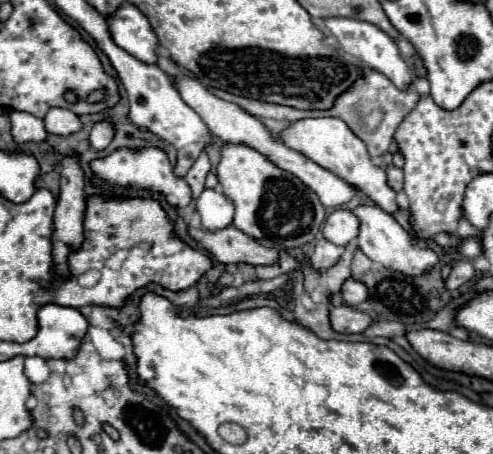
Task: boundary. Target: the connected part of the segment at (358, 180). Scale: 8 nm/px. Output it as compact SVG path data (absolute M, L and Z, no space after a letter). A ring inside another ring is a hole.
M304 118L304 120L298 120L298 122L290 124L282 132L280 138L290 148L302 152L304 156L314 160L322 168L334 172L344 182L356 186L356 190L360 190L358 192L360 196L370 198L376 206L380 206L388 214L398 212L400 206L396 202L396 190L388 186L386 170L382 170L376 164L372 164L370 154L366 154L366 144L340 118Z

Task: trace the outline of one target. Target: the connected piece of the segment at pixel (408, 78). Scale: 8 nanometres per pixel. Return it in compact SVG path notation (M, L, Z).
M328 18L326 20L326 28L338 38L340 46L344 52L360 58L362 62L366 62L368 66L372 66L374 70L382 72L386 78L390 78L394 82L394 86L398 86L400 90L408 90L408 86L414 80L414 72L410 70L408 62L402 58L398 44L378 26L370 24L370 22L362 22L362 20L352 20L352 18Z

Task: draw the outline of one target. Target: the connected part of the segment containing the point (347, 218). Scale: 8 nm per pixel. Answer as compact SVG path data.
M338 208L336 212L332 212L326 218L322 234L332 244L346 246L350 240L354 240L358 236L358 230L360 230L360 220L350 210Z

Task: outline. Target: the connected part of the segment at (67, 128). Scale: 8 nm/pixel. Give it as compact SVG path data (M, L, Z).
M52 108L44 116L44 128L52 134L68 136L68 134L78 132L82 128L82 124L74 112L70 112L66 108Z

